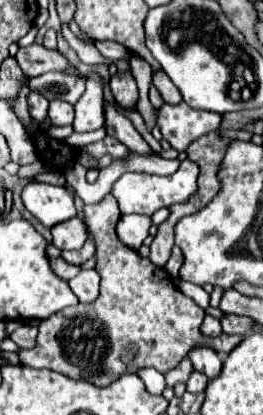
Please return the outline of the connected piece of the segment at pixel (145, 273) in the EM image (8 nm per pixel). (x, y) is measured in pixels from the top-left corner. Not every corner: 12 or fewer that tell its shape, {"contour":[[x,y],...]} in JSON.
{"contour":[[112,194],[84,206],[100,296],[40,322],[20,362],[110,384],[172,370],[202,308],[120,242]]}

